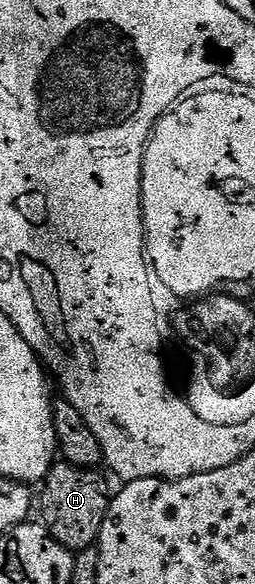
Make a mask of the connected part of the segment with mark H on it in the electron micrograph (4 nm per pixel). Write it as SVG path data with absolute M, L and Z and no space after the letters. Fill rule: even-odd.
M60 460L53 463L41 485L42 500L38 502L41 521L52 538L73 552L89 550L99 541L110 501L106 482L100 472Z

